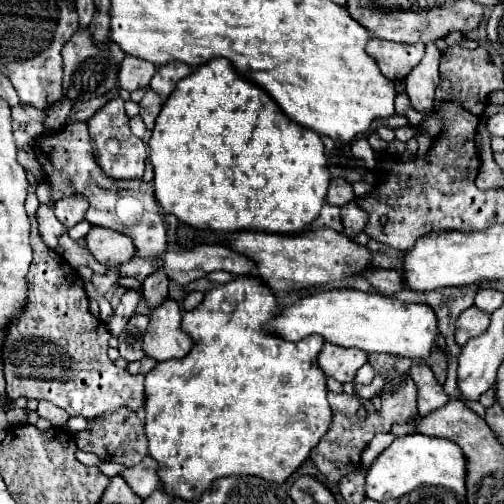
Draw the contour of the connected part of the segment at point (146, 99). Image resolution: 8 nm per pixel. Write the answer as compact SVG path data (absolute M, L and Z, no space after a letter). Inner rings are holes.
M148 91L144 97L142 97L142 101L140 101L140 117L142 117L142 121L144 121L144 125L146 125L146 129L154 129L154 121L156 121L156 117L158 117L158 113L160 113L160 109L162 109L162 97L160 95L156 95L154 91Z

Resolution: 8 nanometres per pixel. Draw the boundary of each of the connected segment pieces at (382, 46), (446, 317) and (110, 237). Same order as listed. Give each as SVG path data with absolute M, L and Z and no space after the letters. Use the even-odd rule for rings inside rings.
M372 37L366 45L366 53L378 63L386 79L402 81L424 56L425 44L392 43Z
M480 285L448 287L448 289L440 289L440 291L430 291L430 293L420 293L420 291L414 293L414 291L408 291L408 289L400 289L392 297L400 299L400 301L408 301L408 303L430 305L436 311L438 329L448 343L448 351L456 357L456 355L460 355L460 347L454 345L454 323L456 323L456 317L464 309L472 307L474 295L476 295L478 289L480 289Z
M92 227L86 233L84 241L86 241L86 249L96 257L96 261L108 267L118 267L126 263L128 259L132 259L136 251L128 235L106 227Z

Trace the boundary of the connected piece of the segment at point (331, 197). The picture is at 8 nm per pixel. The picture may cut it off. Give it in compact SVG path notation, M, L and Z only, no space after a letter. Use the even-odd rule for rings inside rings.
M332 179L332 183L330 183L330 189L328 189L328 197L326 197L326 201L328 203L332 203L332 205L338 205L338 207L342 207L342 205L346 205L346 203L350 203L354 199L354 191L352 191L352 185L346 181L346 179Z

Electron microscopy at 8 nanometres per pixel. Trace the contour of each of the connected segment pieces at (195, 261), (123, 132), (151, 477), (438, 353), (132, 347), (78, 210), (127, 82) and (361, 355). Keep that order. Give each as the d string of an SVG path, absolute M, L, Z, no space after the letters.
M168 243L162 259L168 279L176 281L178 285L188 285L212 271L228 271L232 275L252 275L256 271L256 265L250 259L230 251L224 245L180 249Z
M120 97L110 99L100 111L96 111L88 119L88 129L90 129L94 149L96 149L96 161L112 179L142 179L144 161L148 153L142 139L132 135L128 117L124 111L124 101Z
M144 457L136 467L124 469L120 475L140 499L146 499L160 487L160 481L156 479L156 461L150 457Z
M436 347L436 349L434 349L426 359L422 359L422 361L430 365L430 369L432 369L434 375L436 375L436 381L444 385L444 381L446 381L446 357L444 357L442 349Z
M134 315L124 331L118 335L118 351L126 361L138 361L144 357L142 353L142 337L148 325L148 315Z
M80 195L62 199L60 203L54 205L54 213L66 229L72 229L76 223L80 223L84 219L86 209L88 209L88 205L84 203L84 199L80 199Z
M124 57L120 63L120 71L118 71L118 85L126 91L136 91L142 87L148 87L152 75L154 75L156 67L152 67L152 63L144 63L142 59L136 57Z
M324 343L318 355L318 367L328 375L334 377L340 383L350 383L356 377L356 371L366 363L366 353L360 349L348 349L344 351L344 347L332 347L332 343Z

